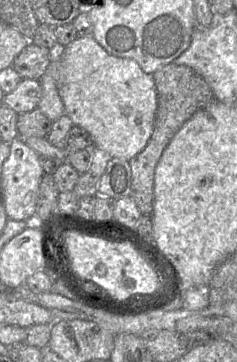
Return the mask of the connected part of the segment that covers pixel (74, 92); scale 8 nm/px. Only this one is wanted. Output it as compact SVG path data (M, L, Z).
M78 36L65 46L60 60L58 90L65 114L73 124L85 129L93 145L107 152L112 158L130 161L147 145L154 129L158 107L157 91L153 75L143 72L133 59L110 55L92 36Z

